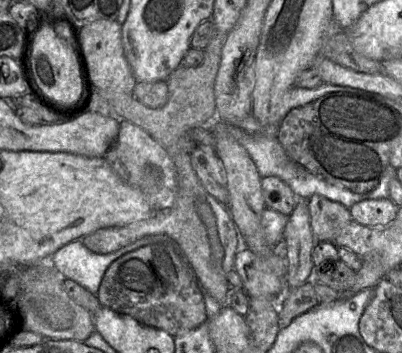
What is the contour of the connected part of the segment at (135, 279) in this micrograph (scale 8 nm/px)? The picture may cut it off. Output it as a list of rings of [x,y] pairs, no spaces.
[[[152,244],[121,256],[106,270],[96,297],[101,306],[129,315],[147,327],[164,330],[172,337],[185,335],[208,321],[204,291],[176,244]]]

